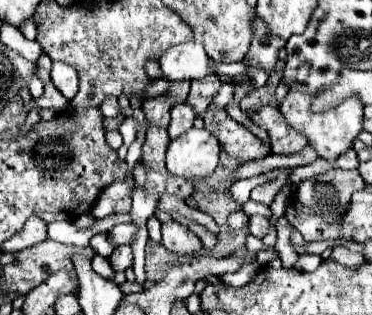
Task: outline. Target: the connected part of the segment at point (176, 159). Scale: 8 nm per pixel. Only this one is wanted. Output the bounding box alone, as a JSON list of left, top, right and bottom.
[166,127,220,179]

